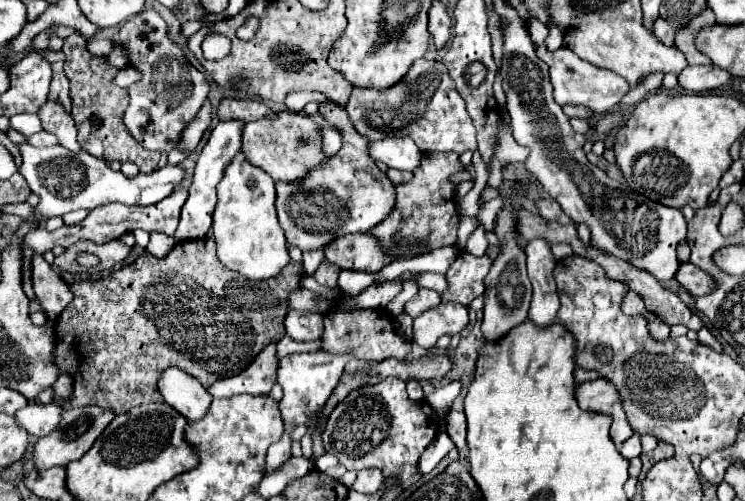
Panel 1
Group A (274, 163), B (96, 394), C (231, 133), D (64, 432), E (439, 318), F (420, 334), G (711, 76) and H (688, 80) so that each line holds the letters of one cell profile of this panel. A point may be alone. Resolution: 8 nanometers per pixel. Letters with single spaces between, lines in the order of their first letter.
A
B
C
D
E F
G H

